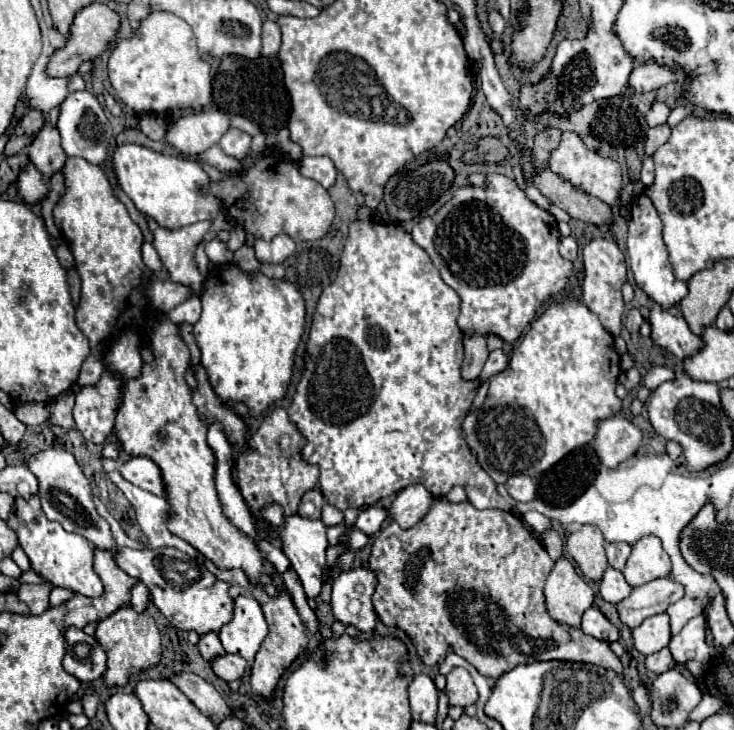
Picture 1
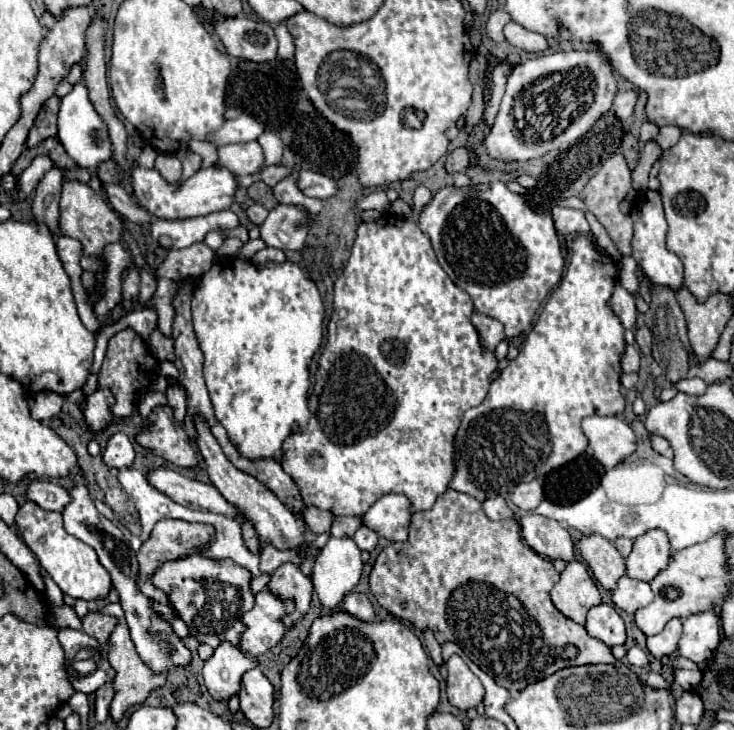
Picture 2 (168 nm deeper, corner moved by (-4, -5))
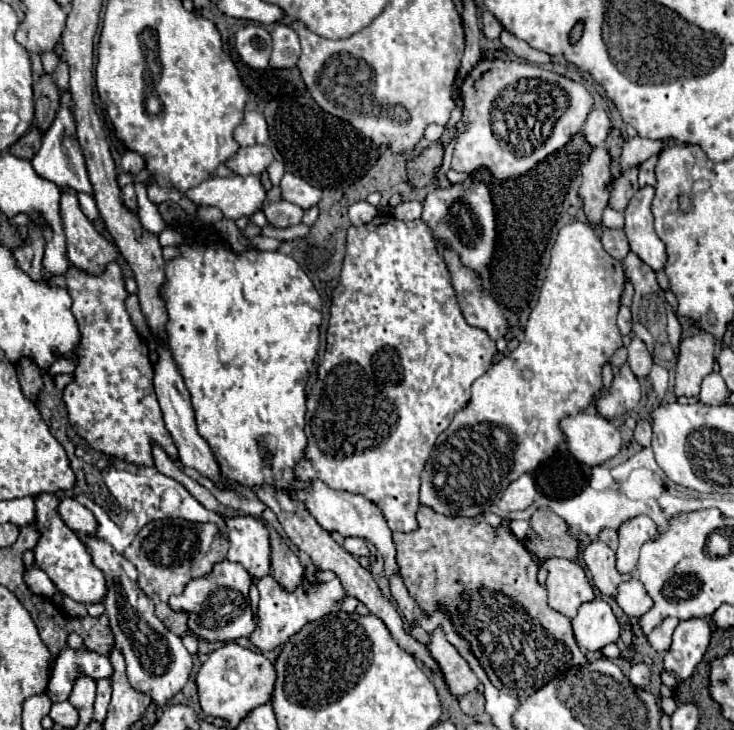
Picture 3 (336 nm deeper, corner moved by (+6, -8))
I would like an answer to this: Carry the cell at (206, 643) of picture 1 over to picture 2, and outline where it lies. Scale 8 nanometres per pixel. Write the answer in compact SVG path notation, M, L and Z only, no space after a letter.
M224 641L220 647L216 647L214 655L206 661L202 671L208 693L216 701L228 703L230 697L236 697L240 693L242 675L254 667L258 667L258 659Z

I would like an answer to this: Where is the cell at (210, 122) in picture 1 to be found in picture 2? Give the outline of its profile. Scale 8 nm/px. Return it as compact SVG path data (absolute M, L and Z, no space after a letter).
M240 115L238 119L228 119L218 133L212 135L214 145L228 145L228 143L246 143L258 139L266 131L264 123L254 119L252 115Z

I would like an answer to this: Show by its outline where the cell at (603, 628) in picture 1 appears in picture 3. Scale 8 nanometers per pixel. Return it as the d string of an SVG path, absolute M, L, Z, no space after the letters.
M592 600L582 604L578 608L578 616L572 620L572 626L574 626L574 636L582 650L592 650L592 652L602 650L606 644L612 644L620 638L620 624L612 614L612 608L604 600Z

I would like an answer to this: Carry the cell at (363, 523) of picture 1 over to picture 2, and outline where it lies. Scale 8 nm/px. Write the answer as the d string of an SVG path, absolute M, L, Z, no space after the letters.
M360 527L356 531L356 535L354 535L354 543L362 551L372 551L376 547L376 543L378 543L378 535L368 527Z

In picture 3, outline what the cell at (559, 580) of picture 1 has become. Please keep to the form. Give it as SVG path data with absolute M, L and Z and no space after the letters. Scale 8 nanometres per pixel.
M550 558L544 562L544 568L548 568L548 606L556 612L572 620L584 602L594 600L594 588L576 562Z

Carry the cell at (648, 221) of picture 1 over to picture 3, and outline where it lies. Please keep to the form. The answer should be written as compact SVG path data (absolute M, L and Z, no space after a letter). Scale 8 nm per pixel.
M644 186L632 196L632 200L628 202L628 208L624 210L624 216L626 216L624 232L628 236L630 250L654 272L658 272L658 270L664 270L668 256L666 256L664 242L656 236L652 226L654 224L652 212L650 212L652 198L654 198L652 186Z

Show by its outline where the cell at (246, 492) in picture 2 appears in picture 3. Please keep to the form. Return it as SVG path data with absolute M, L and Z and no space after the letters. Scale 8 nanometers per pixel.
M164 346L158 348L158 364L154 366L154 390L156 390L156 396L158 396L158 402L160 402L160 408L164 412L164 422L166 422L166 428L168 432L172 434L174 438L174 444L178 448L178 458L184 466L188 468L194 468L198 470L204 478L212 480L218 488L222 490L234 490L238 494L244 494L244 488L232 480L228 480L226 476L220 474L220 468L218 468L218 462L214 460L214 454L210 452L210 446L206 444L206 440L202 436L198 436L198 430L196 430L196 424L194 424L194 408L190 404L190 392L178 372L178 366L170 354L170 350L166 350Z

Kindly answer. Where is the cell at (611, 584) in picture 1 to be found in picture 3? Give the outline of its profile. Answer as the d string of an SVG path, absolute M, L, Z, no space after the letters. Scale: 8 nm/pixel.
M636 576L618 586L616 602L628 616L634 616L634 618L646 614L652 608L652 600Z

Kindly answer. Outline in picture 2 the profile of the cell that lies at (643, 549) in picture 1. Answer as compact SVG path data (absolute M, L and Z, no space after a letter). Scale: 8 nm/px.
M650 529L634 539L632 553L626 557L628 577L640 581L652 581L670 559L668 535L662 529Z

